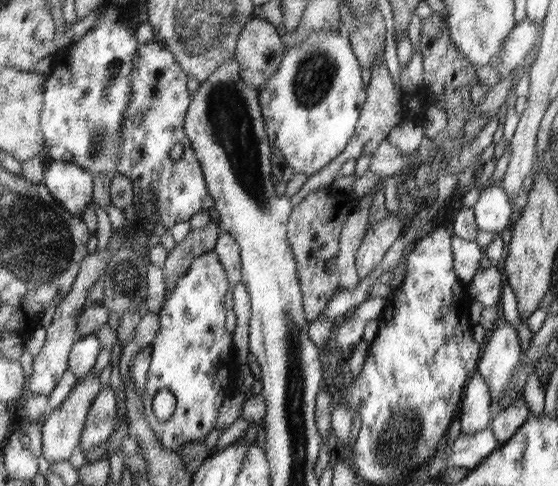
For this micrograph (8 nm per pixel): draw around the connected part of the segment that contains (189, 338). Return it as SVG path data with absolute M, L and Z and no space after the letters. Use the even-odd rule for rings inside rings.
M214 251L194 259L188 267L186 275L178 280L176 287L165 297L165 301L158 313L160 327L152 341L151 362L147 374L147 383L143 394L143 409L147 416L150 429L160 440L164 449L172 452L184 449L187 444L200 443L216 426L216 416L222 402L234 394L236 386L237 364L232 363L232 334L225 327L226 308L224 298L226 290L230 288L229 275ZM162 389L172 390L176 396L176 412L168 421L161 421L152 414L152 398Z

